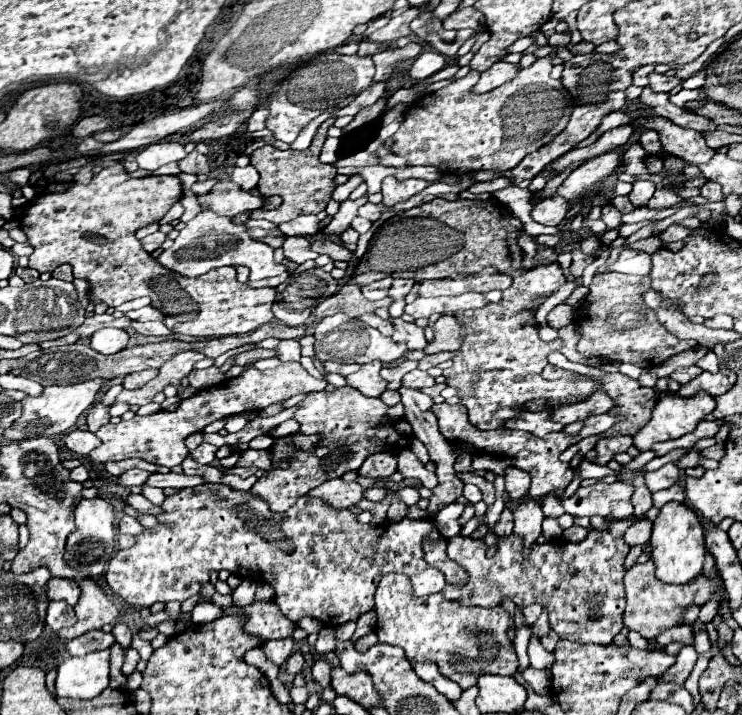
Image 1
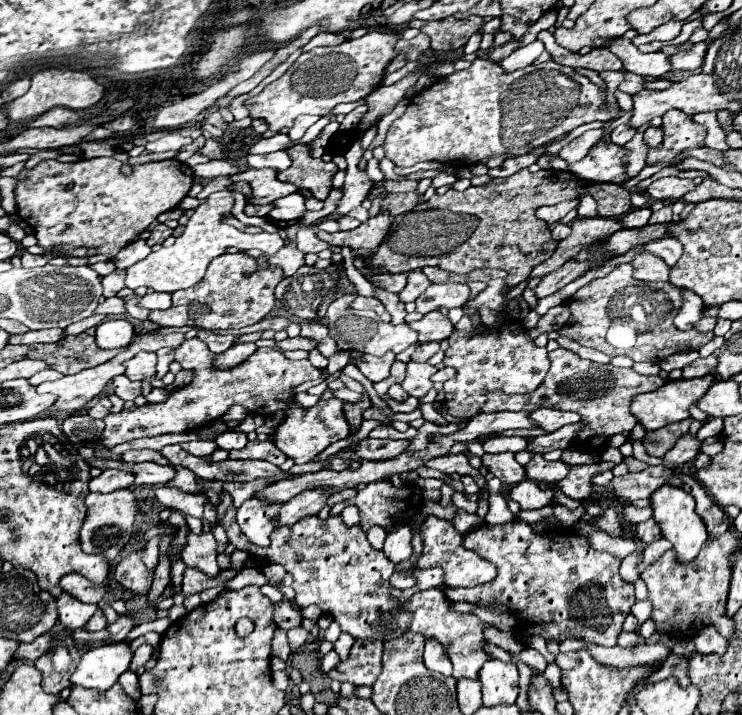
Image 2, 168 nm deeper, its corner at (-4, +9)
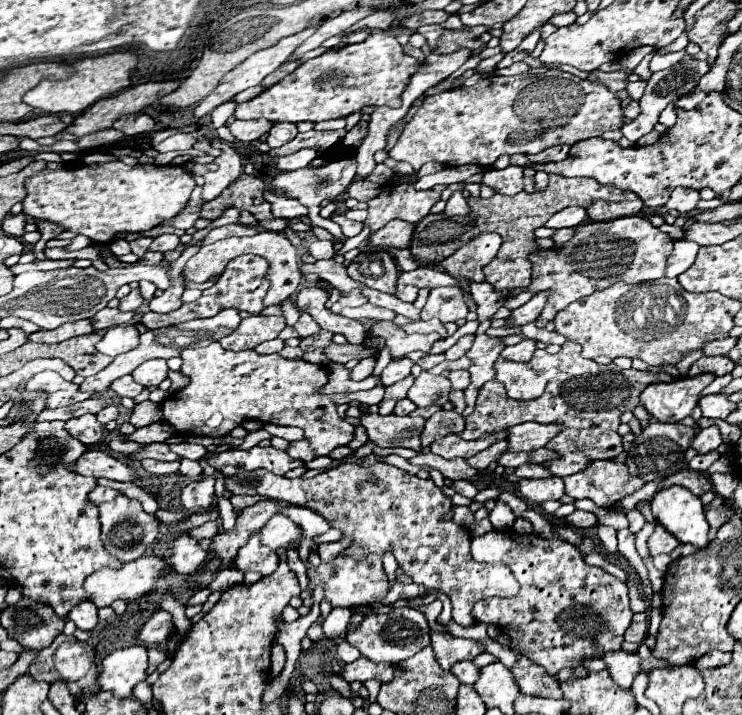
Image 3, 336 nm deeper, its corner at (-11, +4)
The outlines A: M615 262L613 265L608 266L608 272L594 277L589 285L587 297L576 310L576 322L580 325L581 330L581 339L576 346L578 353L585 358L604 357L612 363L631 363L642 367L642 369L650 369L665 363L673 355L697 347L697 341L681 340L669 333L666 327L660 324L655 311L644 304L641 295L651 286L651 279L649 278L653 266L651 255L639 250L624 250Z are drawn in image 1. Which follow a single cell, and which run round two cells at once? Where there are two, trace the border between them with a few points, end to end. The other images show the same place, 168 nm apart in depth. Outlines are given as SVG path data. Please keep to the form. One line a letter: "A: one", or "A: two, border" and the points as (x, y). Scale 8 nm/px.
A: two, border (608, 271), (628, 273), (648, 276)

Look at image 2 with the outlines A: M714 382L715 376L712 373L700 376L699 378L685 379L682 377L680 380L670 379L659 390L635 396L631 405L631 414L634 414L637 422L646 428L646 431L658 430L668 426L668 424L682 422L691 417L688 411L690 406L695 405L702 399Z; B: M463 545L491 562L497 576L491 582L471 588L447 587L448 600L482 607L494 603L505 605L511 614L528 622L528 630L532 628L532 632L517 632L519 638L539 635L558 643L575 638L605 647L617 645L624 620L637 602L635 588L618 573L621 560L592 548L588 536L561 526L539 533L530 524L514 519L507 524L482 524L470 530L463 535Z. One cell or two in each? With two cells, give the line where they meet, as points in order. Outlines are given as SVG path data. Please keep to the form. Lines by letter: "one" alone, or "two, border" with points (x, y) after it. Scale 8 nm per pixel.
A: one
B: one

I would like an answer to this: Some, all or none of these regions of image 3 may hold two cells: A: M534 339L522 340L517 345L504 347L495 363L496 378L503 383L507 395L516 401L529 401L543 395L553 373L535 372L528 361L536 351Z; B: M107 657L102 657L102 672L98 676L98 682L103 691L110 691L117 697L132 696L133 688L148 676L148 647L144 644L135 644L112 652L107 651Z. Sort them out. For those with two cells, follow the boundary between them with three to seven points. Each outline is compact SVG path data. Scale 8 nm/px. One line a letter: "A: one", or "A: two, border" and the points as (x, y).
A: two, border (500, 357), (515, 362), (527, 363)
B: one

